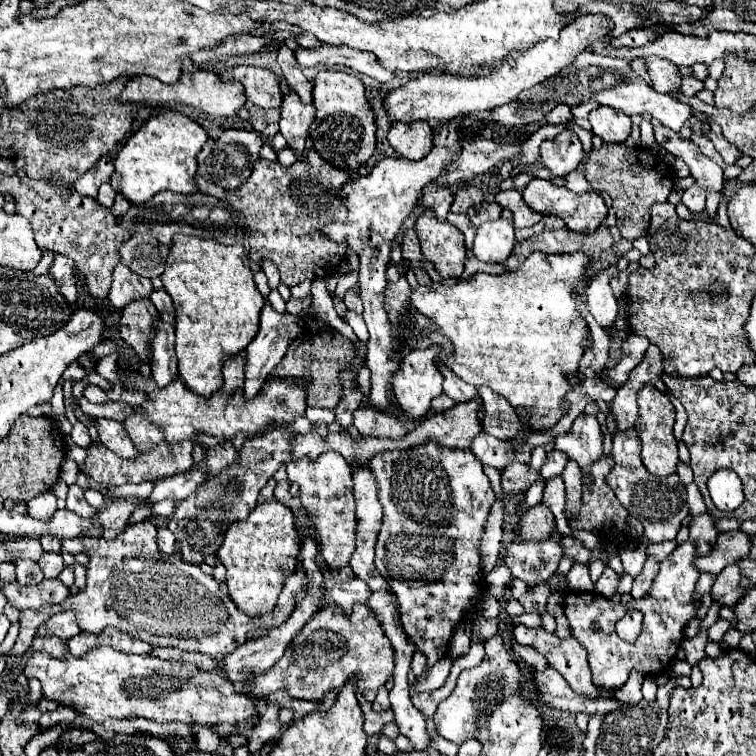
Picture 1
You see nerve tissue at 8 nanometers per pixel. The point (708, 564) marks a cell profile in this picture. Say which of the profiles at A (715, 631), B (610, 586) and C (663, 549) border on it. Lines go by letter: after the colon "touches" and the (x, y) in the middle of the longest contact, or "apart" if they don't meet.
A: apart
B: apart
C: apart

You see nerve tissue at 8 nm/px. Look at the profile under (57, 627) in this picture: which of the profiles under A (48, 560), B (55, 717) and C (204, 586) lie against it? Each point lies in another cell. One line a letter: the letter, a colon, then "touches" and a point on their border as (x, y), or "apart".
A: apart
B: apart
C: touches (58, 612)

